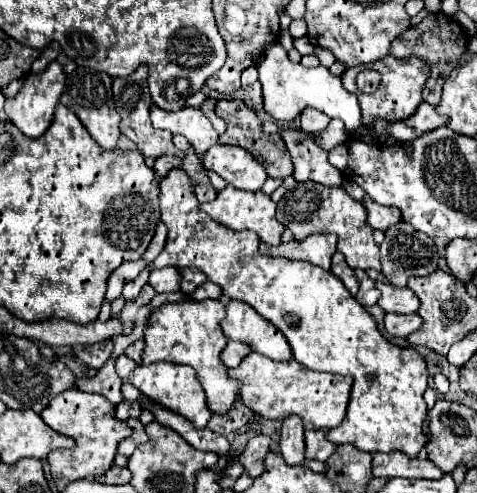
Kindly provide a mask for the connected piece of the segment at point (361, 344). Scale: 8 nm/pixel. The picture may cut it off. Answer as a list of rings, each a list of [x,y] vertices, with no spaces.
[[[172,169],[162,181],[160,181],[160,213],[162,223],[168,227],[168,239],[166,247],[158,255],[156,261],[150,263],[150,267],[143,269],[136,279],[125,284],[122,295],[126,301],[138,297],[142,287],[148,282],[150,271],[160,267],[196,267],[206,277],[216,283],[222,289],[222,295],[228,299],[238,299],[248,305],[252,305],[264,319],[274,323],[284,337],[288,339],[292,347],[292,355],[298,363],[312,371],[330,371],[338,375],[352,375],[354,385],[350,393],[350,399],[344,421],[328,431],[328,441],[342,445],[350,443],[362,451],[368,453],[380,453],[380,451],[402,451],[408,457],[416,457],[418,451],[428,443],[428,435],[424,433],[424,421],[426,421],[426,401],[424,391],[428,387],[428,369],[424,357],[408,347],[392,345],[382,337],[382,333],[376,327],[374,317],[350,295],[350,291],[334,277],[330,271],[324,271],[322,267],[314,267],[306,261],[290,261],[282,257],[266,257],[258,251],[258,235],[254,231],[232,231],[216,221],[212,221],[206,213],[200,211],[200,203],[194,197],[194,187],[188,179],[188,175],[182,169]]]

